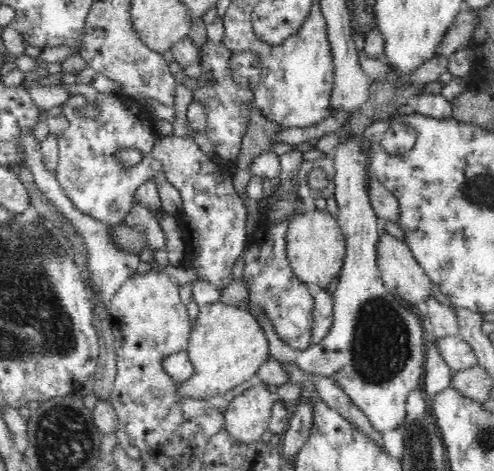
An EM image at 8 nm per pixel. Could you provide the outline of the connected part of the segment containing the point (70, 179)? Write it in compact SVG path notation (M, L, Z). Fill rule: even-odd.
M98 94L95 100L95 105L99 110L97 117L86 118L78 113L78 108L82 108L86 104L88 104L88 99L85 96L71 95L58 109L68 120L69 126L58 137L59 162L55 169L56 179L58 179L60 187L64 189L66 196L80 212L91 216L94 220L106 223L106 225L122 224L126 213L135 203L134 194L136 194L138 187L153 179L163 168L162 163L151 156L158 139L153 128L154 119L150 110L143 106L141 101L123 94ZM123 149L139 149L143 155L142 161L136 166L123 167L122 164L116 162L114 156L118 150Z

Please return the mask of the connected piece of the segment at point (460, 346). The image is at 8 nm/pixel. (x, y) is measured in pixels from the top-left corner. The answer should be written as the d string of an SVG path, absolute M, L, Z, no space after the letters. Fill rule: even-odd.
M454 333L435 338L434 341L442 353L442 358L453 371L478 365L478 357L474 354L473 348L460 335Z

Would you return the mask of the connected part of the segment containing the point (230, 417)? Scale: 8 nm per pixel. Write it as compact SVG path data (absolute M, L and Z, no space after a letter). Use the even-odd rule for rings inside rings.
M265 383L247 388L228 402L223 413L223 428L234 440L242 443L262 441L268 431L275 397Z

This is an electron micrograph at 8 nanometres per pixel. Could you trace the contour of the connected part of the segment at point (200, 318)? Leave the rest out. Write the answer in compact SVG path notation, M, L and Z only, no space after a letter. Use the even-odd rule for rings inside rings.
M222 301L199 308L186 351L190 361L194 363L194 374L182 382L178 381L178 399L223 396L227 390L250 380L258 372L258 368L271 357L268 337L254 314L245 307L230 306Z

